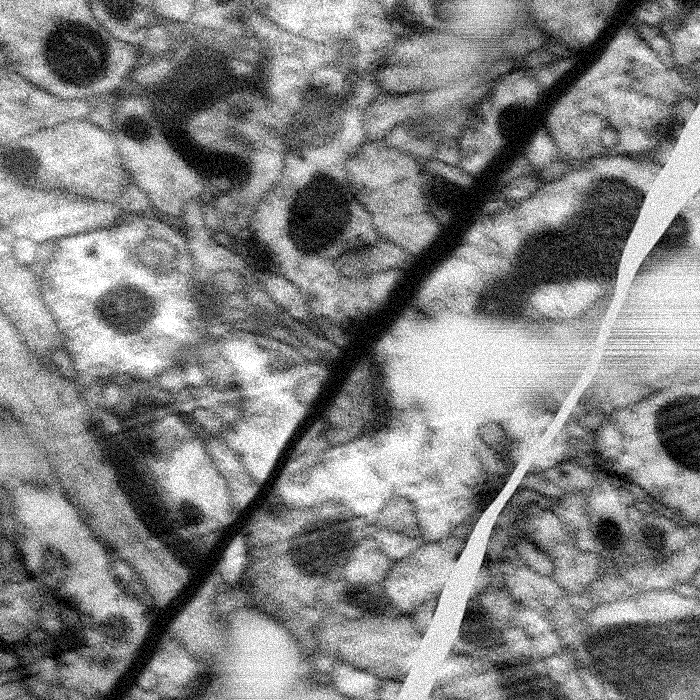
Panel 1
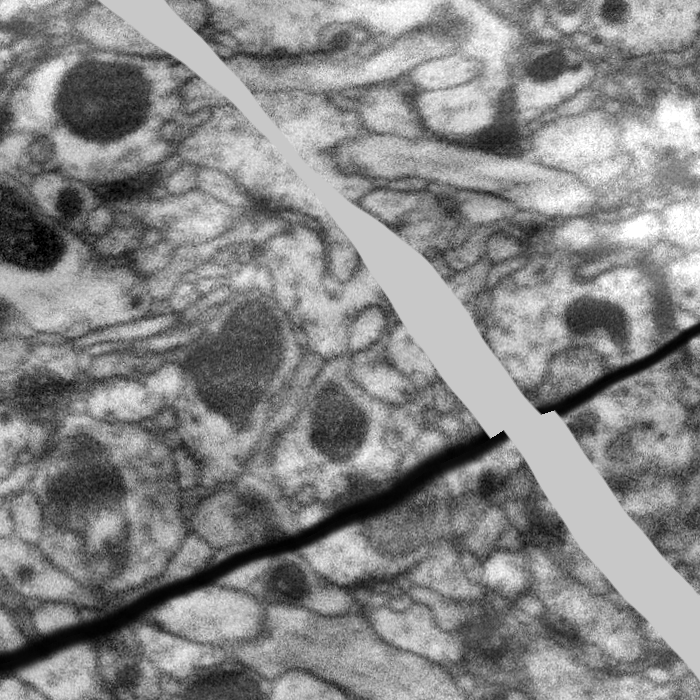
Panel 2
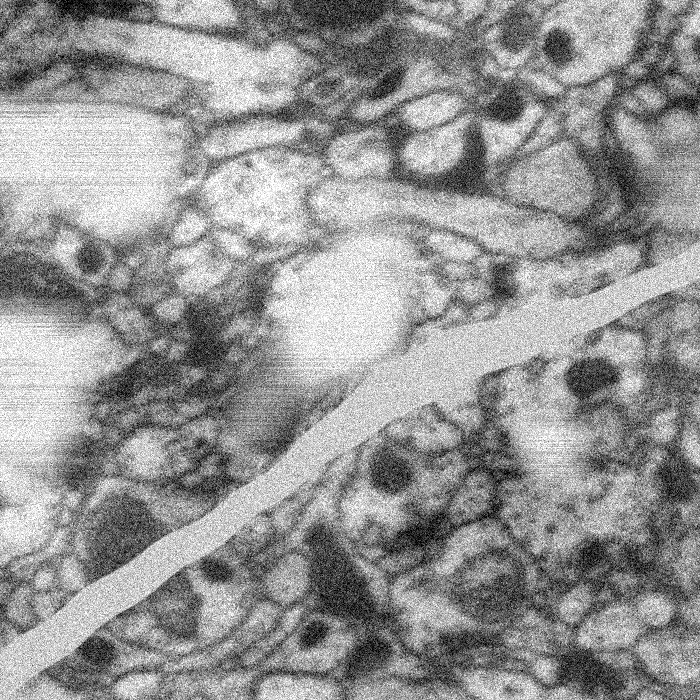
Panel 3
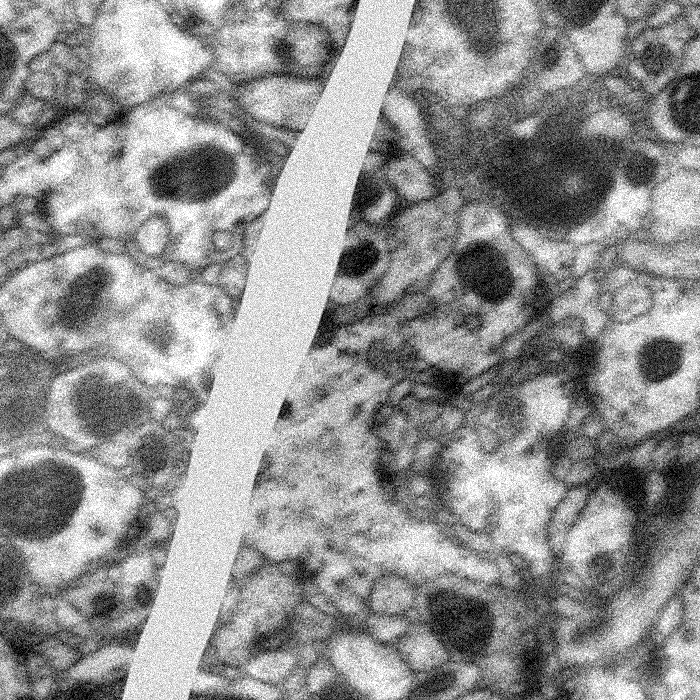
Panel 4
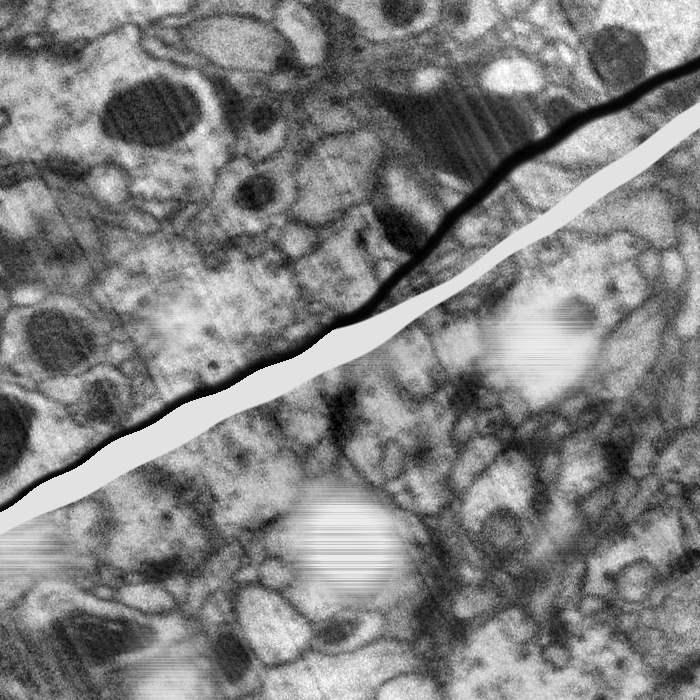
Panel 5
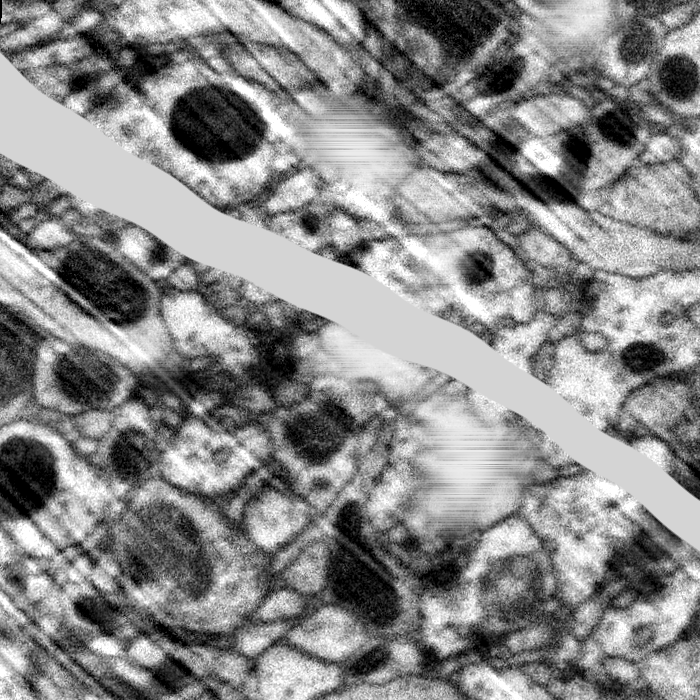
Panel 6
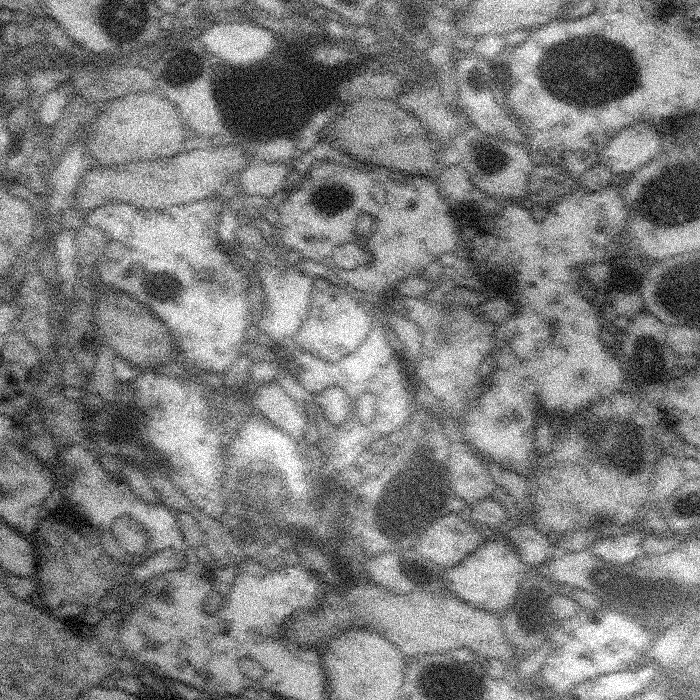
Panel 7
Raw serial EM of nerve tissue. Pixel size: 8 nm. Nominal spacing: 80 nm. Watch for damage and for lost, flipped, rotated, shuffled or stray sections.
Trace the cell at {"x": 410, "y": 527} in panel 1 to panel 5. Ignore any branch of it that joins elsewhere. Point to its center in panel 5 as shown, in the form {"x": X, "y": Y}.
{"x": 287, "y": 538}

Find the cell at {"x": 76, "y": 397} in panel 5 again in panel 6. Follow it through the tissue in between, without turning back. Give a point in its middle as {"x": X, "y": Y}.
{"x": 96, "y": 423}

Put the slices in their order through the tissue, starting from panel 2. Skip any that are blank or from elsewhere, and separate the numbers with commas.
2, 3, 6, 7, 5, 4, 1

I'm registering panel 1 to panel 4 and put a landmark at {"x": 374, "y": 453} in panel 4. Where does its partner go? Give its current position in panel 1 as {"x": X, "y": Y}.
{"x": 393, "y": 365}

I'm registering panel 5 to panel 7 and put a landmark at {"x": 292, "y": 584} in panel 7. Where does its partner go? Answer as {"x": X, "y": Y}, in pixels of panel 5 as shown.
{"x": 471, "y": 633}

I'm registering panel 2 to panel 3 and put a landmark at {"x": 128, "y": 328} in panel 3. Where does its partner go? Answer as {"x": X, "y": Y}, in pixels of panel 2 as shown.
{"x": 104, "y": 270}

